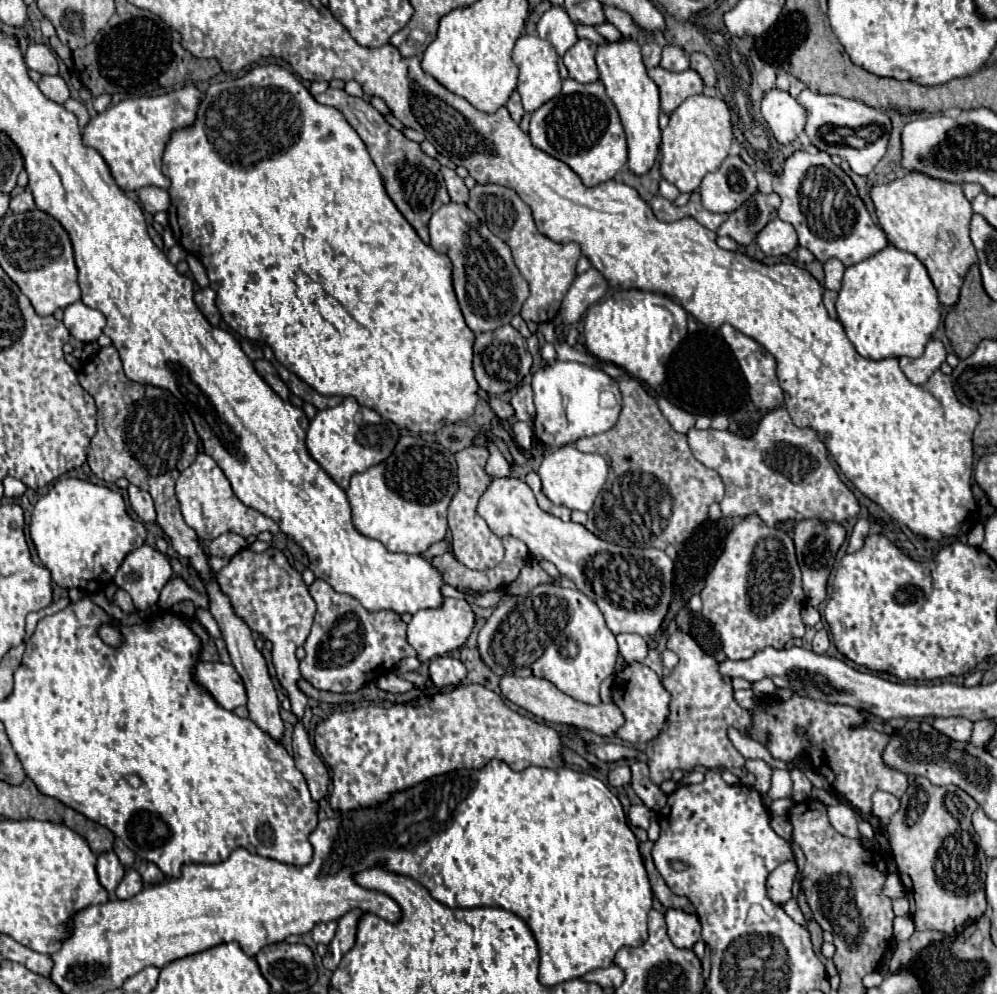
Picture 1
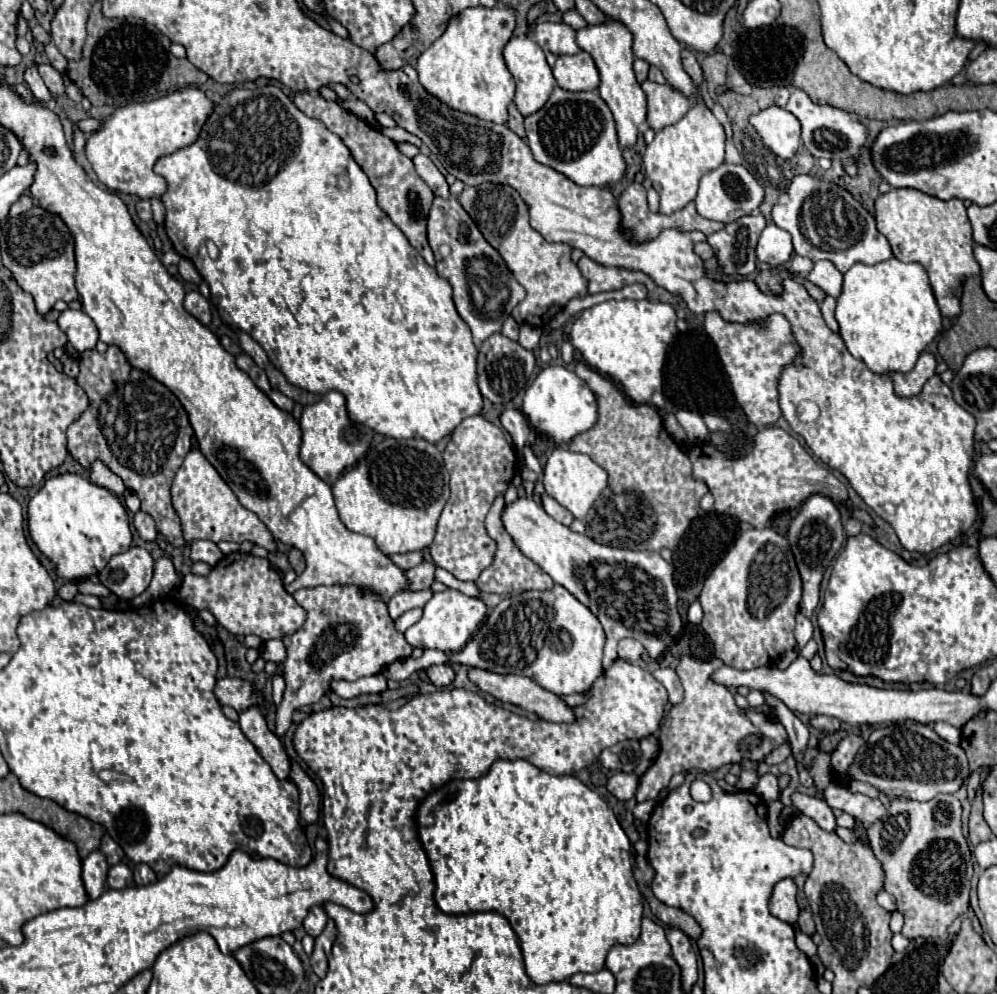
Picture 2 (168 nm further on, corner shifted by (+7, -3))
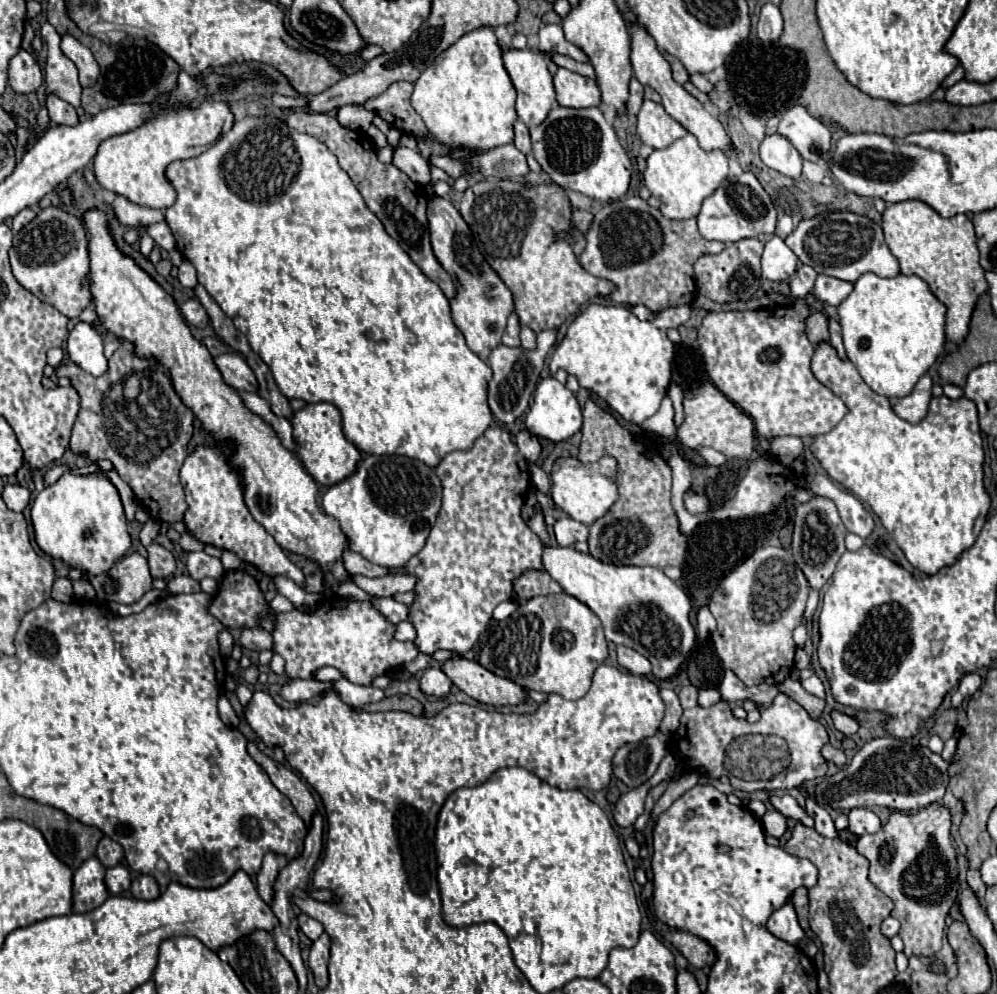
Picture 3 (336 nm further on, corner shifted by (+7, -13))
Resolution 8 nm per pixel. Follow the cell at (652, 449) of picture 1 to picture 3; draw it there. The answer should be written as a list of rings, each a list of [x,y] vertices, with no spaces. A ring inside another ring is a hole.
[[[591,400],[583,408],[581,432],[579,460],[595,462],[601,456],[613,456],[619,462],[619,500],[603,518],[589,526],[589,554],[605,564],[611,562],[617,566],[681,566],[685,560],[687,538],[681,534],[671,506],[669,464],[657,452],[637,442],[627,428],[623,428],[609,412],[601,410]]]

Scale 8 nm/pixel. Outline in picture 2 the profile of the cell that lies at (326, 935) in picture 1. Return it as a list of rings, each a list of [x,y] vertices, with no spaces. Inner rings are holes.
[[[313,906],[303,922],[303,928],[305,932],[311,936],[311,938],[317,938],[323,930],[325,930],[325,924],[327,924],[327,914],[321,906]]]

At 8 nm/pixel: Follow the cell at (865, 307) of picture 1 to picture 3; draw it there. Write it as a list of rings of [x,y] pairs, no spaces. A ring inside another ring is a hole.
[[[863,274],[853,292],[839,304],[839,322],[843,328],[843,344],[847,358],[855,364],[863,380],[881,396],[907,396],[917,380],[927,374],[927,370],[941,356],[945,346],[945,304],[929,290],[927,282],[919,276],[899,274],[895,278],[881,278],[875,274]]]

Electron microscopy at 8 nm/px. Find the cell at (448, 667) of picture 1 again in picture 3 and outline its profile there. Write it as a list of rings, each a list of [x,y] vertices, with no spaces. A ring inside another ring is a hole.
[[[427,668],[419,680],[419,690],[427,696],[445,696],[451,686],[451,680],[439,668]]]

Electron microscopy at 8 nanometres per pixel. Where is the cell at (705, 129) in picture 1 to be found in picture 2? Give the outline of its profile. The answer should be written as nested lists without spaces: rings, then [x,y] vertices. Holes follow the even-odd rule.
[[[693,104],[689,112],[675,124],[665,126],[653,138],[643,154],[647,176],[653,182],[661,198],[661,214],[681,210],[697,194],[697,186],[703,174],[719,168],[725,158],[725,130],[721,122],[705,104]]]

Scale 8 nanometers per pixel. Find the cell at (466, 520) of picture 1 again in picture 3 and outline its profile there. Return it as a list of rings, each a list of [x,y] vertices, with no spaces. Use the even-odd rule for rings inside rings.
[[[489,426],[485,434],[475,440],[471,450],[447,454],[435,472],[443,484],[441,510],[423,550],[405,564],[405,574],[415,574],[419,578],[417,588],[413,588],[415,600],[409,604],[409,622],[413,622],[417,630],[415,644],[419,646],[419,652],[433,654],[435,650],[455,650],[465,654],[475,646],[483,630],[489,626],[493,608],[499,602],[511,598],[515,580],[531,568],[543,570],[543,544],[521,518],[521,508],[525,504],[525,494],[531,486],[531,478],[529,464],[519,454],[509,430]]]

